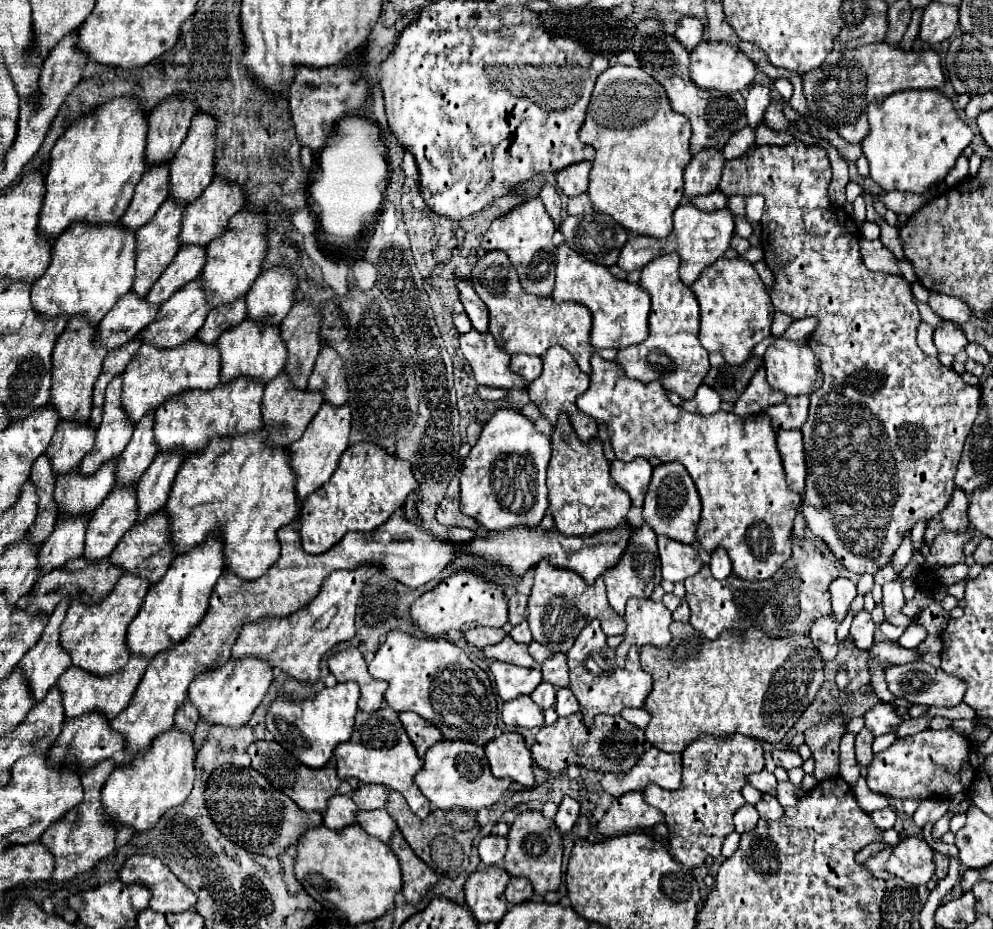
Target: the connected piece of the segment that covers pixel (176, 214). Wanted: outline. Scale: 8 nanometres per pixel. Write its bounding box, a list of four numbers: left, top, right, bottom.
[132,198,186,296]

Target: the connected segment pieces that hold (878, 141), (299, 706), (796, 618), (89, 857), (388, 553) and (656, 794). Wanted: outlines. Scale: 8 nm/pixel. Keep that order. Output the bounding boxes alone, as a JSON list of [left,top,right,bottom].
[[860,90,974,192],[266,682,358,768],[684,534,838,640],[40,758,118,882],[110,512,454,762],[644,734,764,868]]

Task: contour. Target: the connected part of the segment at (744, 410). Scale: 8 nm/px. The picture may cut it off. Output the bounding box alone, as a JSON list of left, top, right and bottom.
[733,365,786,417]

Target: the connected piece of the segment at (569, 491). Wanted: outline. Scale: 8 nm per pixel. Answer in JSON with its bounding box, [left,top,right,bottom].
[548,414,630,536]

